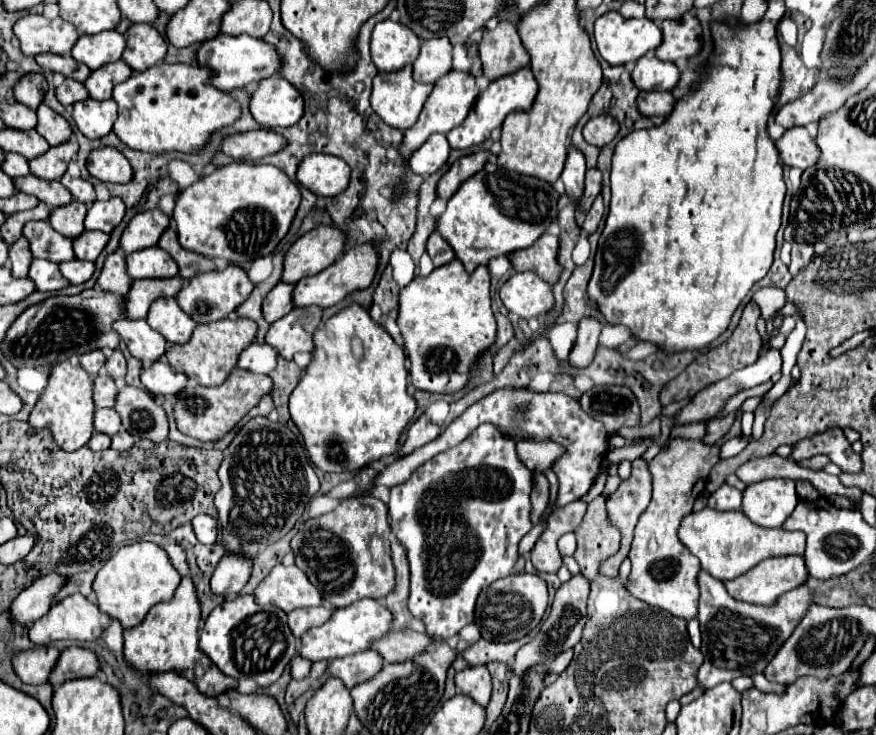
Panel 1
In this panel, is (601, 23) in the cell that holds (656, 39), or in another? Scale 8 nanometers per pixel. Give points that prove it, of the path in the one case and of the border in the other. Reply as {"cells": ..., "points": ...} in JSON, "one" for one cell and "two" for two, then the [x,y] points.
{"cells":"one","points":[[613,41]]}

